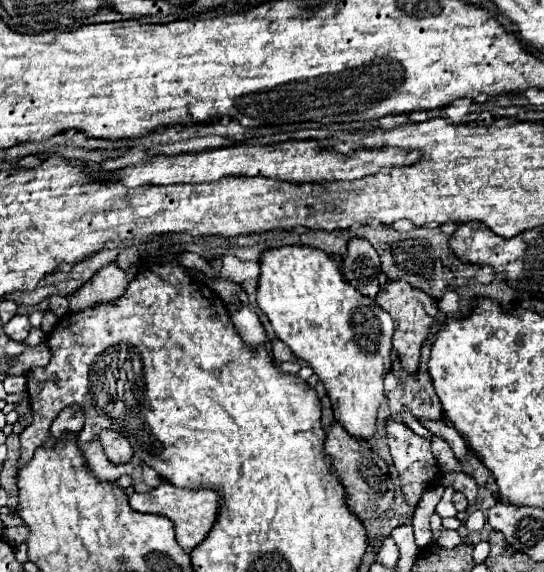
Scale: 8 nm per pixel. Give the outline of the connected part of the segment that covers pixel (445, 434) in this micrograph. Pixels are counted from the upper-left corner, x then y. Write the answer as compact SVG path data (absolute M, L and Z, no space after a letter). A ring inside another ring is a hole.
M418 420L424 428L428 428L432 434L436 434L436 436L440 436L440 438L444 438L448 444L450 444L450 448L454 450L454 454L456 454L456 458L464 458L466 454L468 454L468 446L466 446L466 442L462 440L462 436L452 428L452 426L448 426L446 422L442 422L442 420Z

